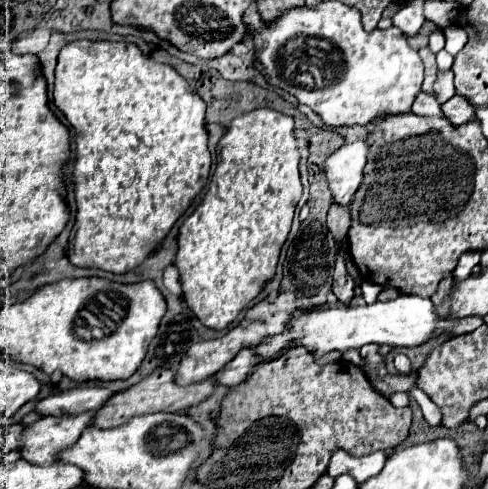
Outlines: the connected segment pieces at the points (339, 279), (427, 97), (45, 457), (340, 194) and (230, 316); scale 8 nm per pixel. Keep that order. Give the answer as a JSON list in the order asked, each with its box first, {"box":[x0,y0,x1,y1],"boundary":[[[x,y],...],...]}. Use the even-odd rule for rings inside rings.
[{"box":[333,252,355,304],"boundary":[[[339,252],[335,272],[333,272],[333,294],[337,296],[339,302],[349,304],[351,298],[353,298],[353,288],[355,288],[355,280],[349,276],[349,272],[345,268],[343,252]]]},{"box":[411,92,443,116],"boundary":[[[427,92],[417,94],[417,98],[411,106],[411,112],[419,114],[419,116],[443,116],[441,104],[435,100],[433,94],[427,94]]]},{"box":[21,412,95,466],"boundary":[[[85,412],[79,416],[43,416],[25,430],[25,442],[21,442],[21,458],[29,464],[49,466],[55,464],[55,454],[63,448],[73,446],[81,432],[91,426],[95,412]]]},{"box":[323,138,369,206],"boundary":[[[359,138],[351,144],[343,144],[325,160],[323,172],[335,204],[347,206],[351,202],[353,194],[361,184],[367,152],[369,152],[367,142]]]},{"box":[175,108,301,328],"boundary":[[[259,108],[237,116],[229,124],[225,136],[219,140],[219,158],[211,176],[209,192],[195,212],[181,224],[177,238],[179,250],[175,258],[183,286],[183,300],[207,328],[227,328],[239,316],[239,312],[261,294],[265,284],[273,280],[281,246],[287,240],[295,206],[301,198],[297,164],[299,152],[293,136],[293,118],[277,110]]]}]

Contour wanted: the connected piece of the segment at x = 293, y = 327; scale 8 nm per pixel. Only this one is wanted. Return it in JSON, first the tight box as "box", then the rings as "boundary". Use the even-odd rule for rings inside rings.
{"box":[253,294,439,362],"boundary":[[[399,294],[395,300],[387,302],[303,312],[289,320],[289,330],[261,340],[253,350],[261,358],[261,362],[267,362],[291,346],[303,346],[315,358],[321,358],[333,350],[347,352],[351,348],[361,348],[371,342],[389,346],[421,346],[435,332],[437,322],[439,318],[429,298],[417,298],[415,294]]]}

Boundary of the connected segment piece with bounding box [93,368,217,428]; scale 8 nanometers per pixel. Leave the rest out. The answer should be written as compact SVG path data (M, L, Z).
M157 368L147 378L143 378L141 382L137 382L133 386L129 386L127 390L115 392L113 398L109 398L109 402L105 406L101 406L101 410L97 410L97 422L93 422L93 424L97 428L113 428L113 426L119 426L123 422L129 422L129 418L135 418L135 416L141 416L141 414L183 412L189 406L195 406L195 404L203 402L213 392L213 386L217 384L213 378L209 378L207 382L179 386L179 384L173 382L173 376L175 376L173 370Z

